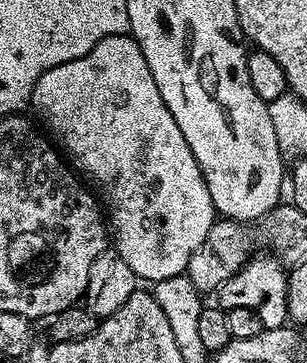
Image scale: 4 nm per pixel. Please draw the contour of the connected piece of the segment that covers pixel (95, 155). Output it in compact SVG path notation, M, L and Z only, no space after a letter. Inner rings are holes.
M128 34L108 36L95 46L91 46L91 50L83 54L83 58L63 62L63 66L51 66L51 70L47 70L47 74L43 74L35 82L29 103L32 111L37 111L36 119L42 125L45 123L49 127L48 135L60 145L64 155L71 161L72 167L82 177L90 176L97 183L95 192L107 213L107 224L111 229L111 244L121 255L123 262L127 262L127 266L131 266L133 273L142 281L156 282L163 278L175 278L182 275L186 271L192 254L201 246L204 238L207 237L207 232L211 230L215 221L215 209L211 202L211 190L207 190L207 182L199 170L199 162L195 162L195 154L191 154L191 146L187 146L187 138L183 138L183 130L179 130L175 118L171 118L171 110L167 110L159 94L159 86L155 86L155 78L151 78L151 70L147 70L147 58L143 58L143 50L139 50L133 37Z

